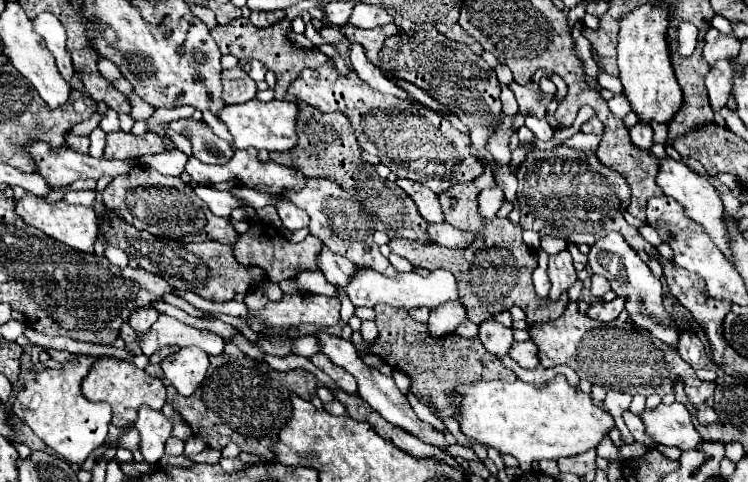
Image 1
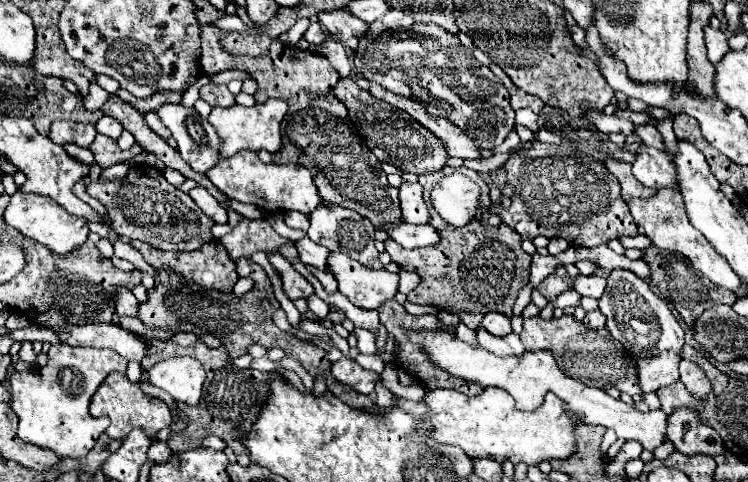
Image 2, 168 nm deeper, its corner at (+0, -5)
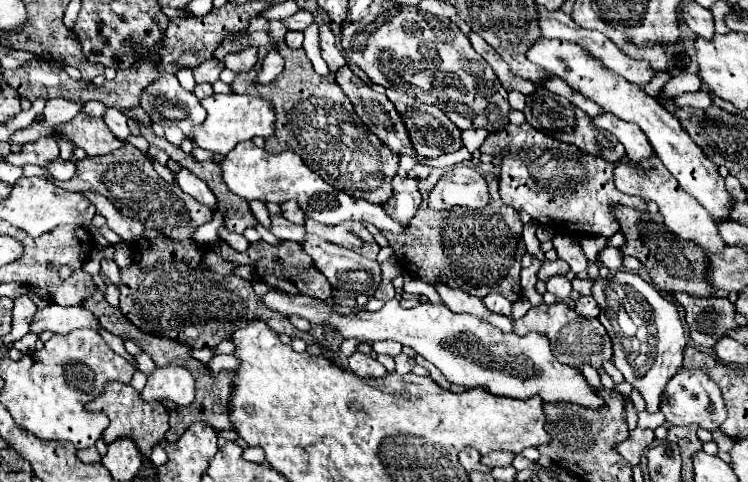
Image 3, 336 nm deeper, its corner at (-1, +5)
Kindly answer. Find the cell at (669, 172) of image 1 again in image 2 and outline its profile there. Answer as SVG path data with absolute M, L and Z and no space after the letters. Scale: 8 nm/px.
M641 144L641 150L633 162L633 176L649 188L675 186L675 168L669 154L647 144Z

